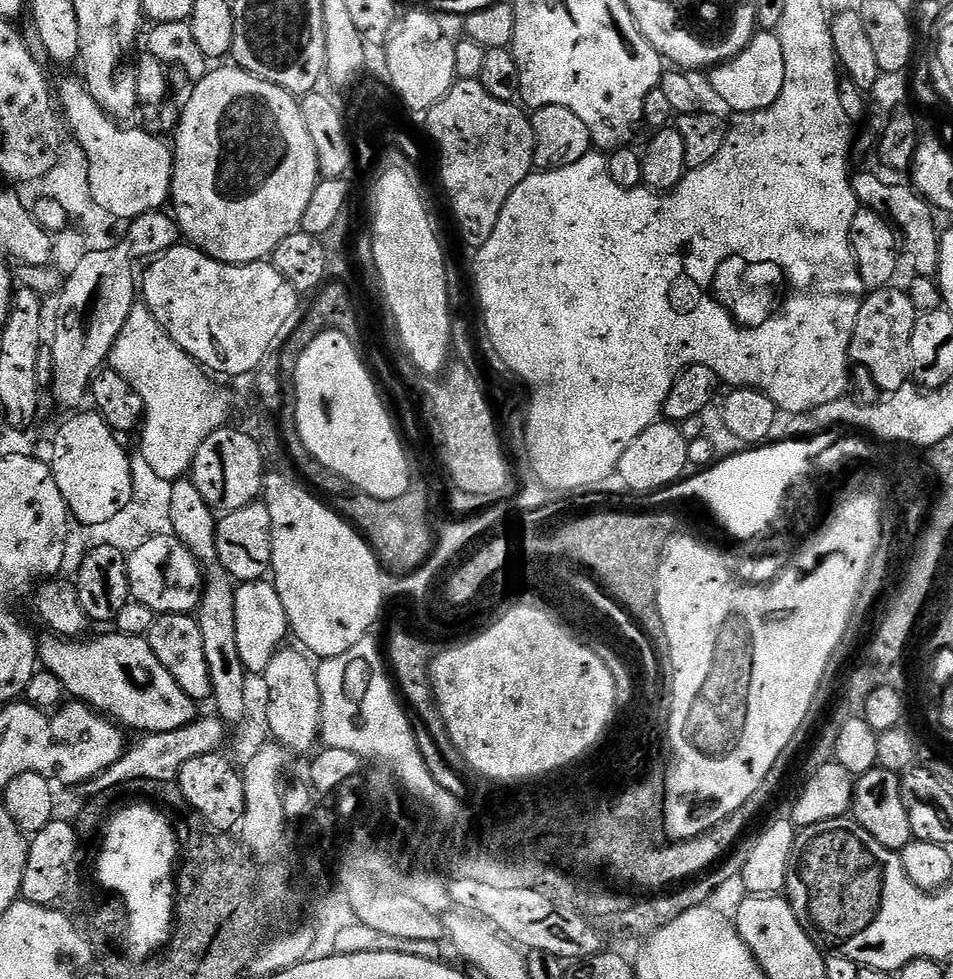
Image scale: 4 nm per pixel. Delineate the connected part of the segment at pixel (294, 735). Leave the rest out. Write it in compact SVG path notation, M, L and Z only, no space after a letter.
M282 646L278 649L274 658L270 658L270 666L266 666L262 673L264 688L268 691L268 705L264 708L264 716L268 719L269 730L272 731L271 739L281 748L289 753L308 751L311 753L320 740L317 665L299 647L296 647L297 649L288 647Z

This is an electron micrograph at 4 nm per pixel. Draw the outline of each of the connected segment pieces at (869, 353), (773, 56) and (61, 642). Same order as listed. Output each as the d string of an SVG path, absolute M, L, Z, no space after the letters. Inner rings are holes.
M889 286L869 291L858 310L858 322L854 322L854 334L850 338L849 361L868 371L868 376L881 388L881 393L897 392L903 384L909 383L912 375L910 366L910 338L914 338L914 322L918 315L914 302L910 302L903 287Z
M757 31L750 43L730 61L717 65L710 73L710 84L715 94L737 115L768 109L778 100L785 85L785 58L777 33Z
M109 630L97 640L88 639L44 634L44 637L41 635L38 640L38 660L43 671L54 674L54 678L62 682L65 693L73 701L95 708L121 729L133 728L136 734L166 734L170 730L182 730L182 726L188 726L190 722L198 719L197 701L192 700L190 694L186 694L182 686L178 686L178 682L174 682L174 674L170 674L170 670L166 670L166 666L158 662L145 637L123 636L121 632Z

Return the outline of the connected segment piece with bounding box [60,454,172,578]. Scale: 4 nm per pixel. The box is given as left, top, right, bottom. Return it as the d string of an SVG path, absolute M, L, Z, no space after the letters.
M139 454L132 456L131 462L131 498L110 522L92 525L75 525L68 533L66 540L65 557L60 567L61 575L74 578L81 569L82 562L91 548L98 545L110 545L126 554L138 550L143 543L150 542L151 538L167 535L172 529L170 522L170 499L172 483L160 478L154 470L147 465L146 458Z

